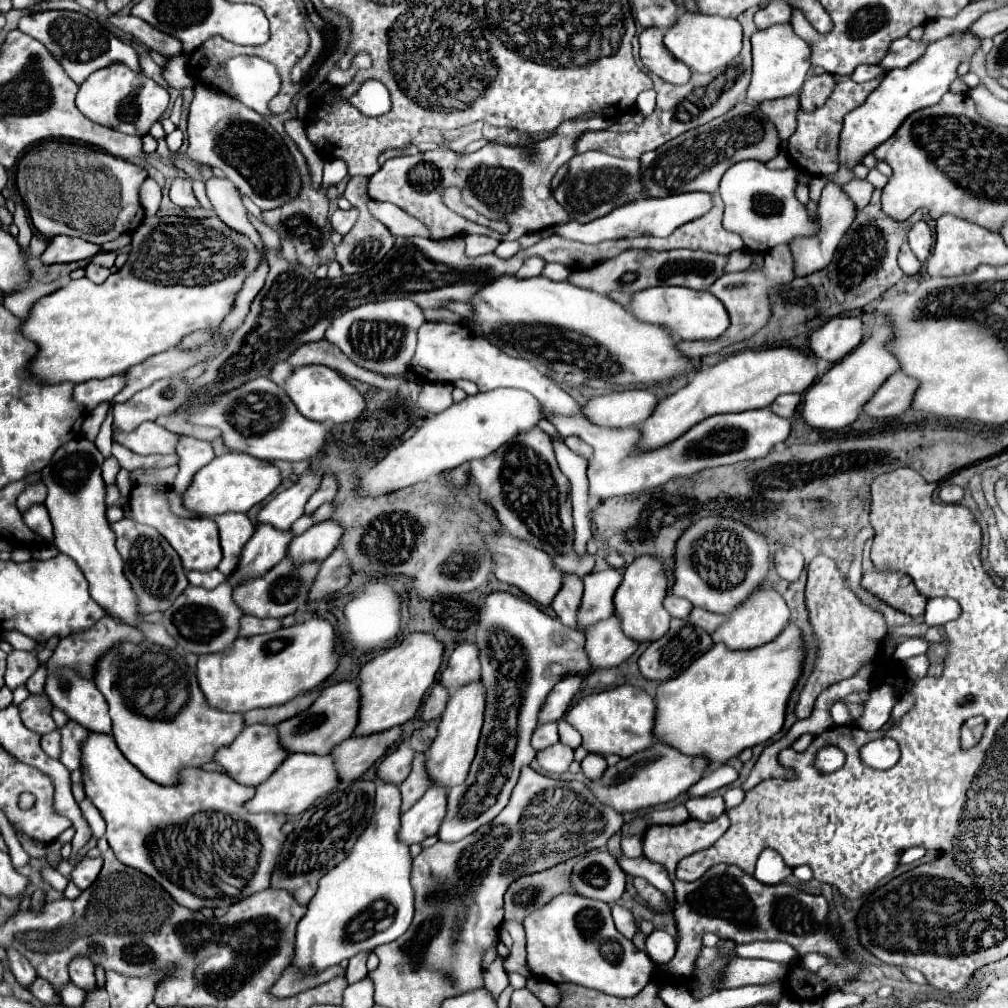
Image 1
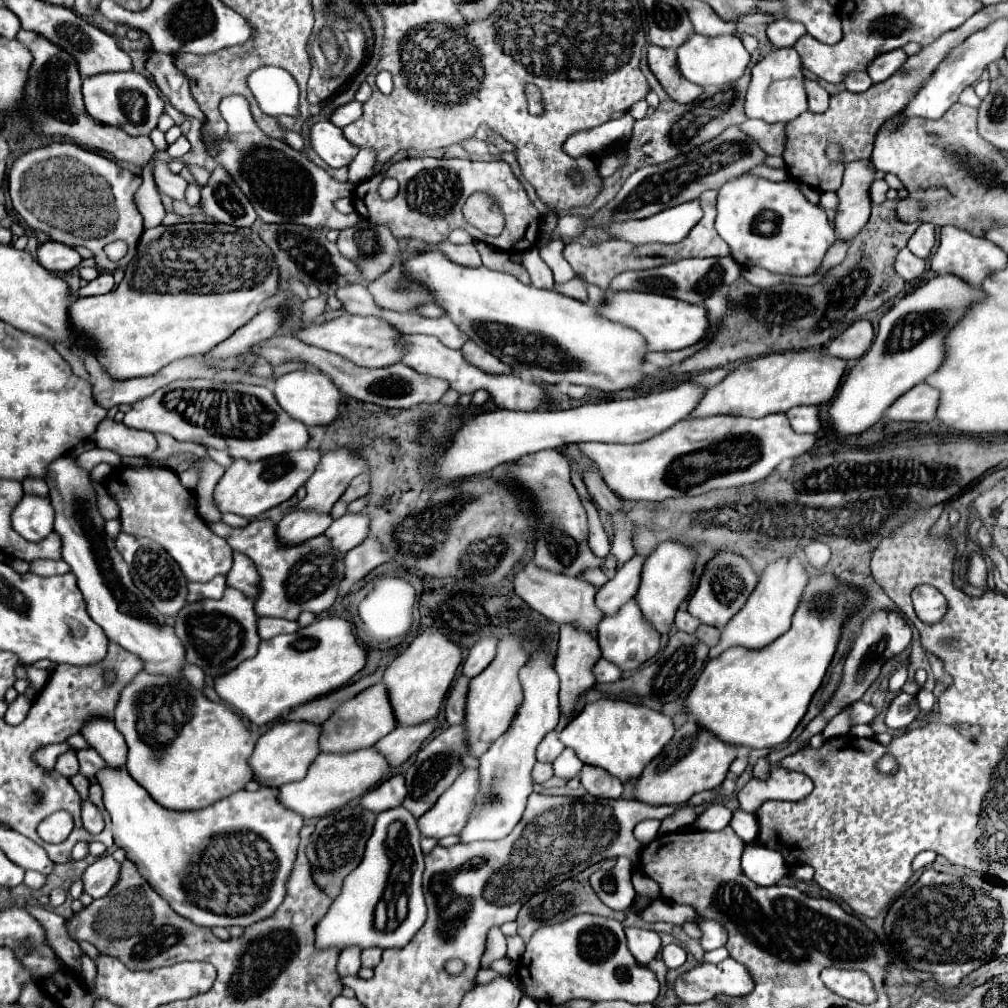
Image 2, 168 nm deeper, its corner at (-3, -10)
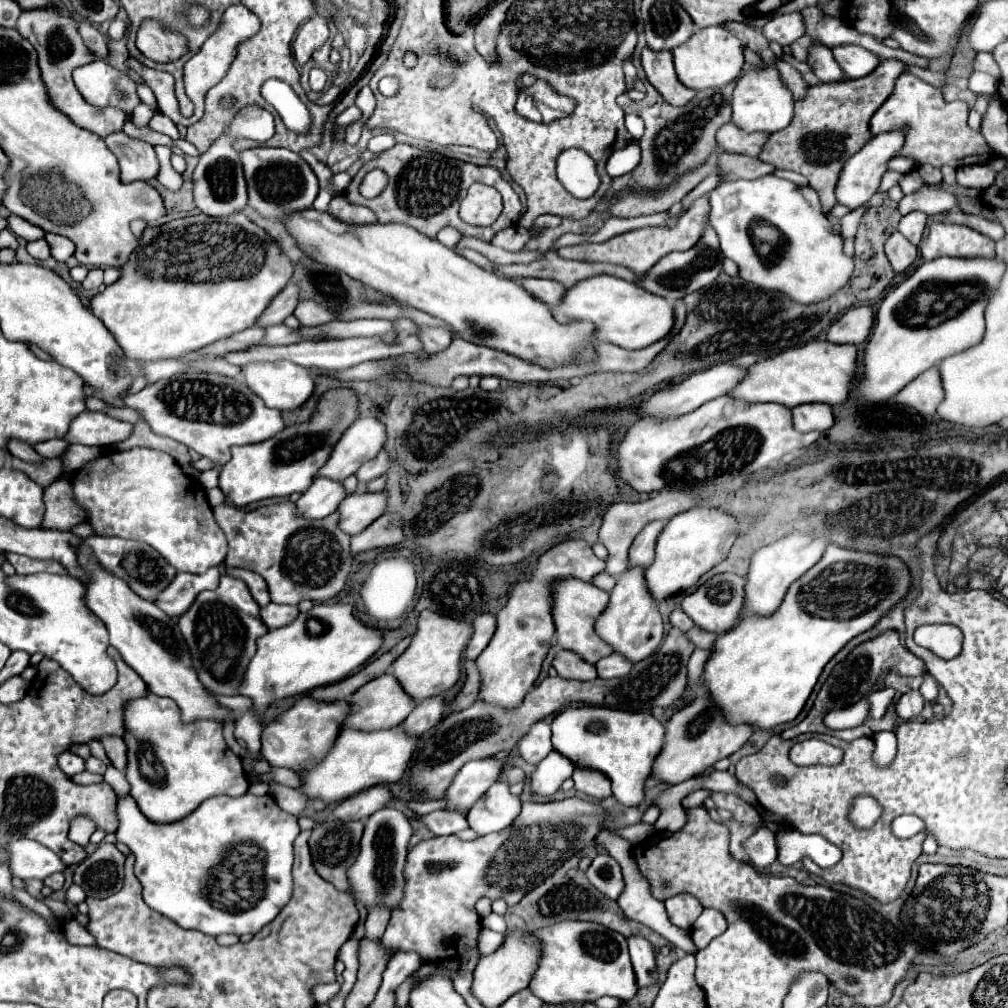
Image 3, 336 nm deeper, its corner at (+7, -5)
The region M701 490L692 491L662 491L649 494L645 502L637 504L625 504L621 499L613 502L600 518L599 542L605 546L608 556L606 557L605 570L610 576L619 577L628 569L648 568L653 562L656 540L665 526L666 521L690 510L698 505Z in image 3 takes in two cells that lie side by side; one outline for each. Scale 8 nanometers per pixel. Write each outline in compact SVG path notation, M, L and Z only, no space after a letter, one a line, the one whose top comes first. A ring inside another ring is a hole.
M701 490L692 491L662 491L659 493L649 494L645 502L637 504L625 504L621 499L613 502L600 518L601 527L599 528L599 542L605 546L608 556L606 557L605 570L610 576L619 577L628 570L628 551L639 532L643 531L645 526L658 520L668 521L669 519L680 514L683 511L690 510L698 505L700 501Z
M654 521L637 534L628 551L628 569L646 569L651 565L654 559L657 537L665 524L666 521Z

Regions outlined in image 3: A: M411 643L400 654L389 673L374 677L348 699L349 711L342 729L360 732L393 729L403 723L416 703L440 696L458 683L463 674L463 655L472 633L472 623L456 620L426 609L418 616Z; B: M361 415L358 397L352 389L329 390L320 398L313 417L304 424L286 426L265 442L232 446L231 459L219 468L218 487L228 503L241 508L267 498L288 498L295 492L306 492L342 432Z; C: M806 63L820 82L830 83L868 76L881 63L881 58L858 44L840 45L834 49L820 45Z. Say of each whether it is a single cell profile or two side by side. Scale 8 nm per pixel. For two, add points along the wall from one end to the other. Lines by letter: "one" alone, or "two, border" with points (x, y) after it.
A: two, border (390, 672), (400, 687), (416, 702)
B: one
C: two, border (832, 49), (832, 56), (848, 78)

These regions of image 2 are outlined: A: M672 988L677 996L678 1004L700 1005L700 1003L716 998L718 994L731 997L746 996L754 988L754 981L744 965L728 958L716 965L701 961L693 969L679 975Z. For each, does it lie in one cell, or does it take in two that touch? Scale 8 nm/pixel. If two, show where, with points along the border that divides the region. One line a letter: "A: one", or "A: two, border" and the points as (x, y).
A: one

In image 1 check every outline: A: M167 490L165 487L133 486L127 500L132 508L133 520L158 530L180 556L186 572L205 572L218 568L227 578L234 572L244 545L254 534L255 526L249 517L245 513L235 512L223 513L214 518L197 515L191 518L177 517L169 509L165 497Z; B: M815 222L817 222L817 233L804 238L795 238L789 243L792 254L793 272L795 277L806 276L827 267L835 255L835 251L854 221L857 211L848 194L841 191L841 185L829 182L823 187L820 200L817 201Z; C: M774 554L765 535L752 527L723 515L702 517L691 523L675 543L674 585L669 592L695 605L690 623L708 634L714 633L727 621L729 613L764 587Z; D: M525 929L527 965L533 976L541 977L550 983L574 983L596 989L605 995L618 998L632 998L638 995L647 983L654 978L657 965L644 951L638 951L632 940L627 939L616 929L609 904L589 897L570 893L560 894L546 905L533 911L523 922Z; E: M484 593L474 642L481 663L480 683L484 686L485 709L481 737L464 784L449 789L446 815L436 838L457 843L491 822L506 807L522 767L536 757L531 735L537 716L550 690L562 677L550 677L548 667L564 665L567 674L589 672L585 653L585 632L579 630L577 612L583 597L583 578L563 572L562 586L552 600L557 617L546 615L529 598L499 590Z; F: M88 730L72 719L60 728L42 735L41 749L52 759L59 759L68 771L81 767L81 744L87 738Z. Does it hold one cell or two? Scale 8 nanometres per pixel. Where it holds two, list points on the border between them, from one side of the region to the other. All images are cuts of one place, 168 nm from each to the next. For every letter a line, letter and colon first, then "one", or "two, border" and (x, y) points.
A: two, border (214, 518), (213, 520), (218, 529), (222, 554), (217, 567)
B: one
C: two, border (694, 606), (711, 611), (727, 615)
D: one
E: two, border (556, 618), (565, 625), (578, 630)
F: two, border (58, 728), (57, 731), (60, 735), (59, 758)

